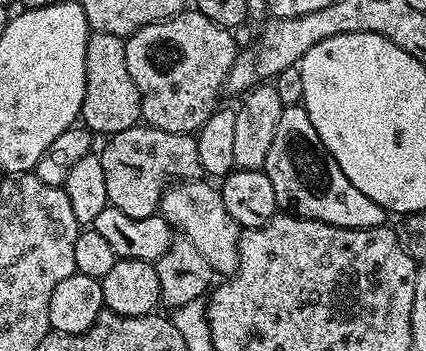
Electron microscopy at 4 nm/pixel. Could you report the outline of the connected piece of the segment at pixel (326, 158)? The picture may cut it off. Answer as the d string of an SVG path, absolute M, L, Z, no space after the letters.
M301 106L283 107L264 171L272 190L276 190L279 209L303 220L319 220L341 228L380 228L387 223L386 209L348 182L348 174L340 170L324 142L320 142L312 118Z

